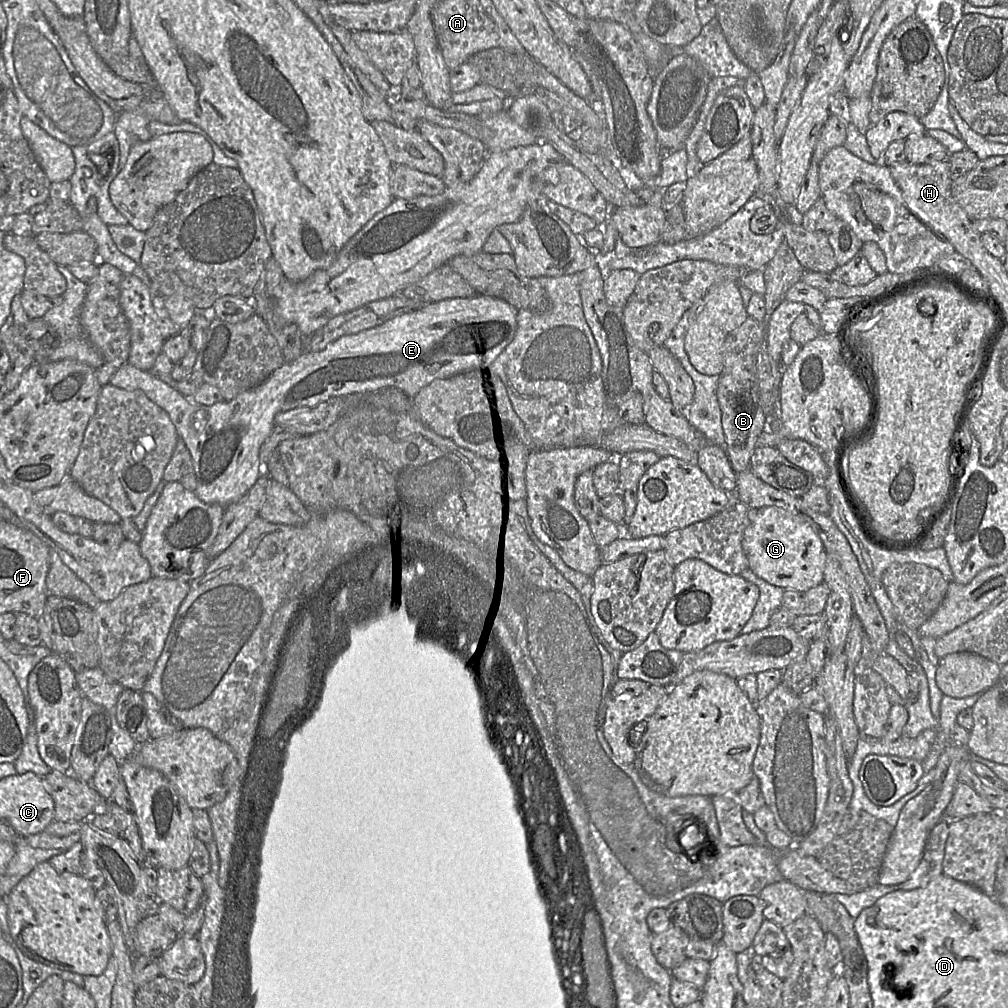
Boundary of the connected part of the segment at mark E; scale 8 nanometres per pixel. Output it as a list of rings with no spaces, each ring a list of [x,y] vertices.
[[[480,294],[426,304],[417,310],[395,316],[374,328],[344,336],[322,351],[304,352],[296,360],[285,362],[260,385],[240,393],[230,401],[211,406],[192,402],[190,398],[159,380],[151,372],[140,370],[129,362],[116,370],[109,384],[125,390],[141,390],[167,412],[179,439],[191,454],[193,473],[198,481],[195,494],[206,503],[220,504],[225,508],[241,499],[264,472],[259,458],[260,448],[275,427],[274,419],[280,412],[314,407],[335,397],[363,396],[387,388],[396,388],[414,397],[435,380],[489,369],[489,365],[513,340],[517,330],[517,315],[518,310],[506,301]]]

